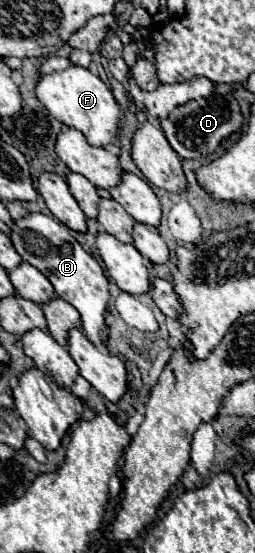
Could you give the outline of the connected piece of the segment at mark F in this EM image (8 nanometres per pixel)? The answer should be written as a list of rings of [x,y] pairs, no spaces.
[[[72,66],[68,70],[42,76],[36,86],[36,96],[56,120],[80,130],[92,146],[106,148],[114,142],[120,124],[120,104],[116,102],[110,88],[88,68]]]

